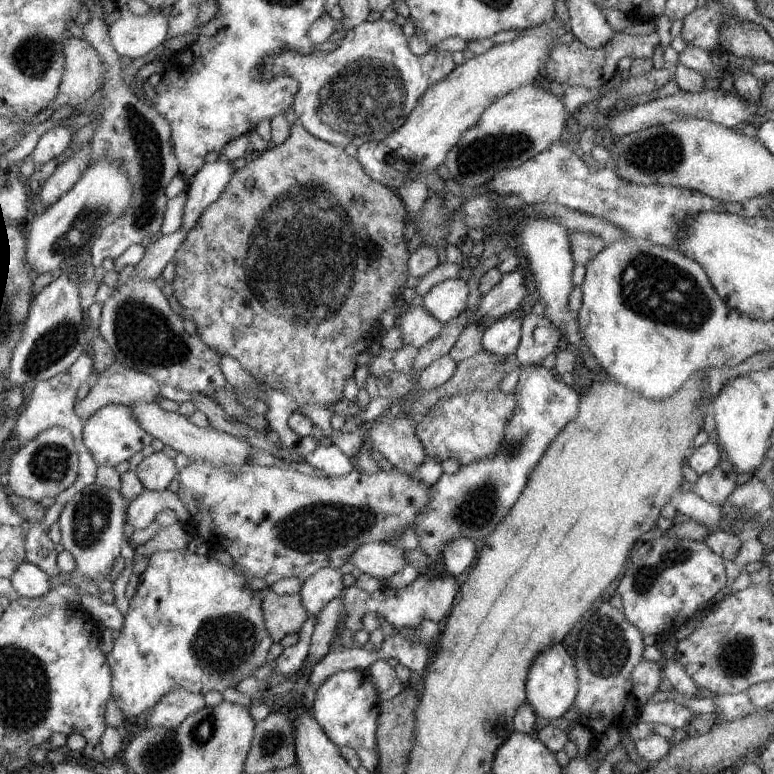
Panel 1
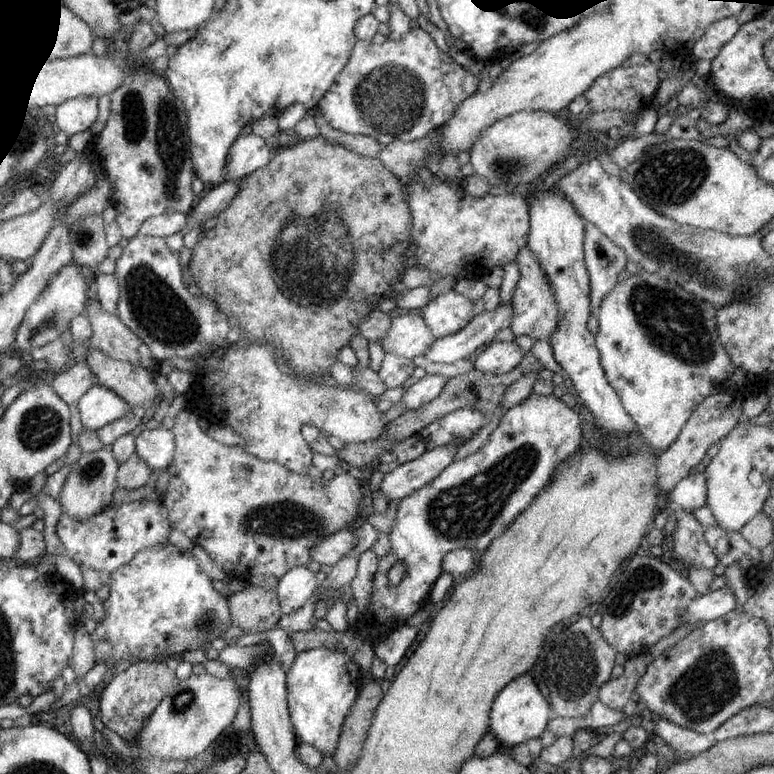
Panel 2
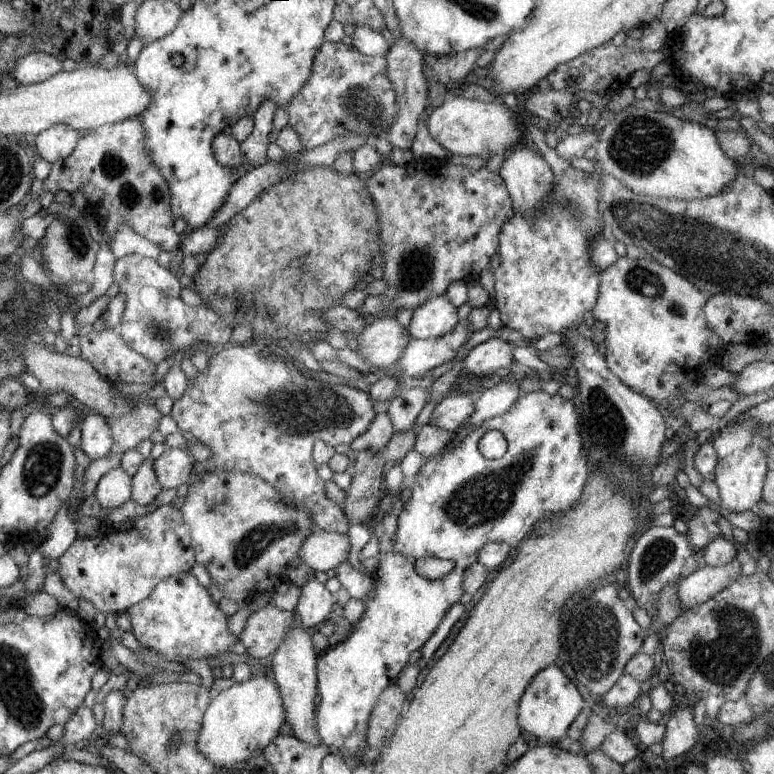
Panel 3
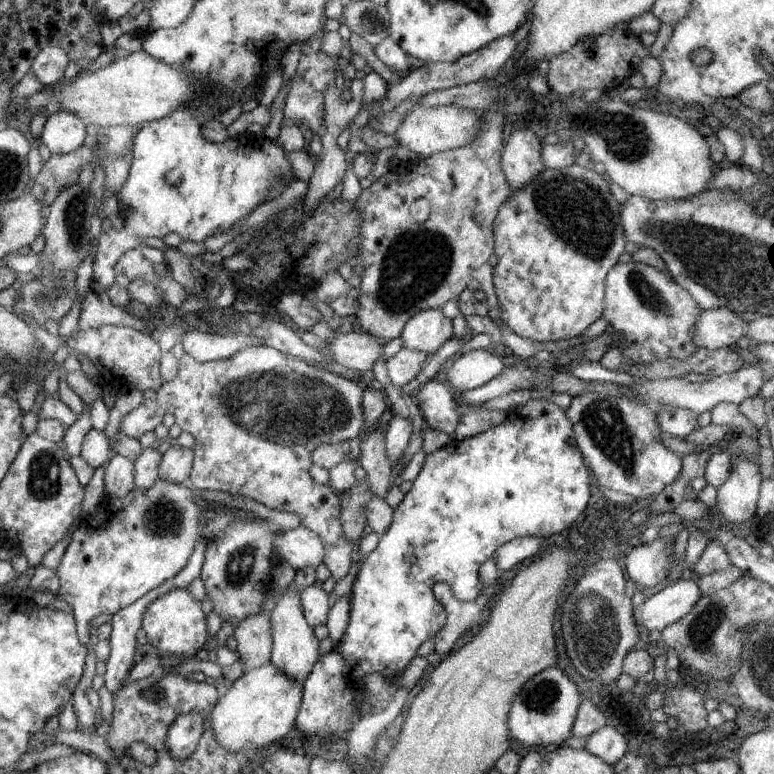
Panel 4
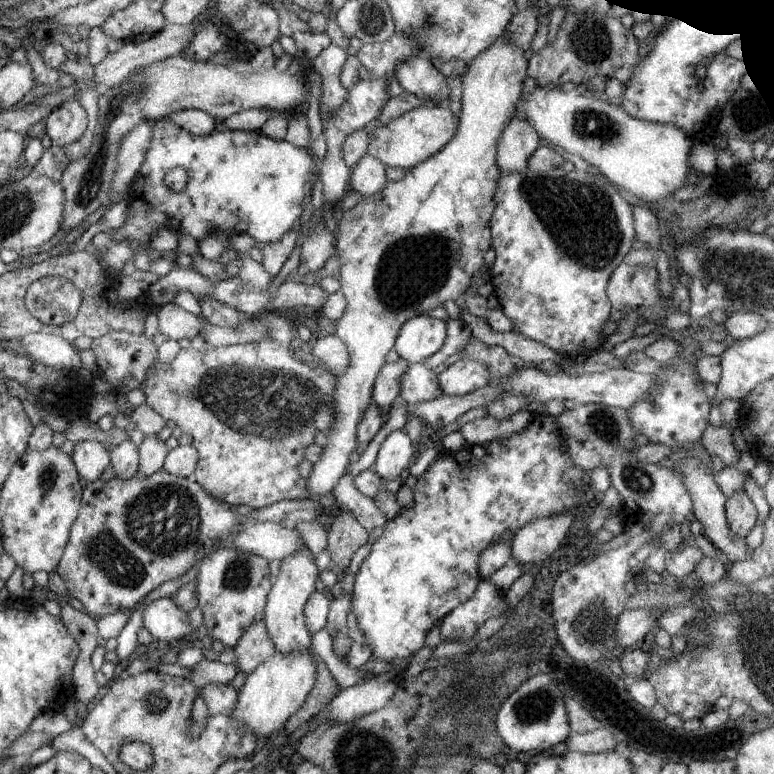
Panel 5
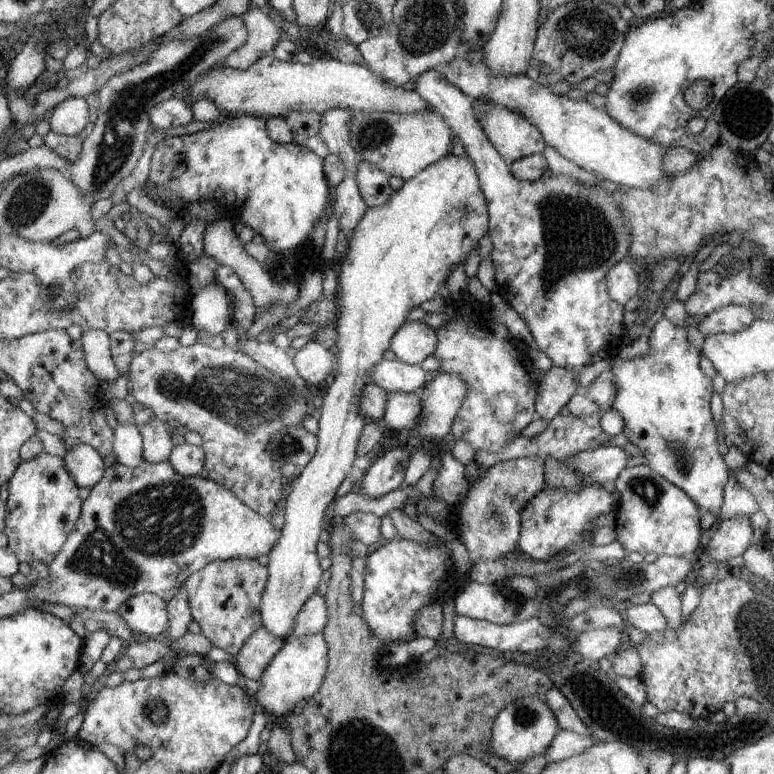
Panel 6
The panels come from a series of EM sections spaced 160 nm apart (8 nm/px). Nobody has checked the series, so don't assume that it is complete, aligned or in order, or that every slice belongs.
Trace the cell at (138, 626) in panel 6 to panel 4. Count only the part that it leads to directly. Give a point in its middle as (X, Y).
(175, 623)

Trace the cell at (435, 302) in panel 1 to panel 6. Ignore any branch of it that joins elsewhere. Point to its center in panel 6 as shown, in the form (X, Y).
(415, 343)

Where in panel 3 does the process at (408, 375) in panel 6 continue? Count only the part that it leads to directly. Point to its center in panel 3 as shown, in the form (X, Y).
(455, 410)

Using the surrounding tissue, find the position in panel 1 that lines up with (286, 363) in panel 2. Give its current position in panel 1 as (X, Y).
(284, 373)

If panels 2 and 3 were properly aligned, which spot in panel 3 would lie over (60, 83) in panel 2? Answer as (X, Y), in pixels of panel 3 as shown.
(32, 117)

